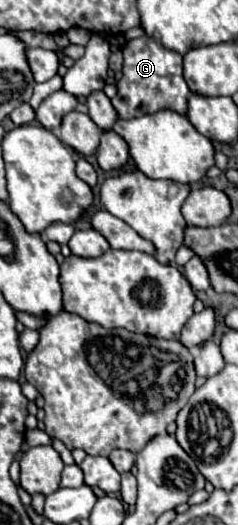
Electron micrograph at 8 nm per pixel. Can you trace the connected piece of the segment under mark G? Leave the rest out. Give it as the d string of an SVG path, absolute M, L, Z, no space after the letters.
M148 35L132 39L124 45L124 69L122 79L118 81L118 95L112 99L120 119L134 119L148 113L156 113L160 109L172 109L178 113L186 113L186 101L190 89L182 75L182 55L178 51L166 49L158 45Z

